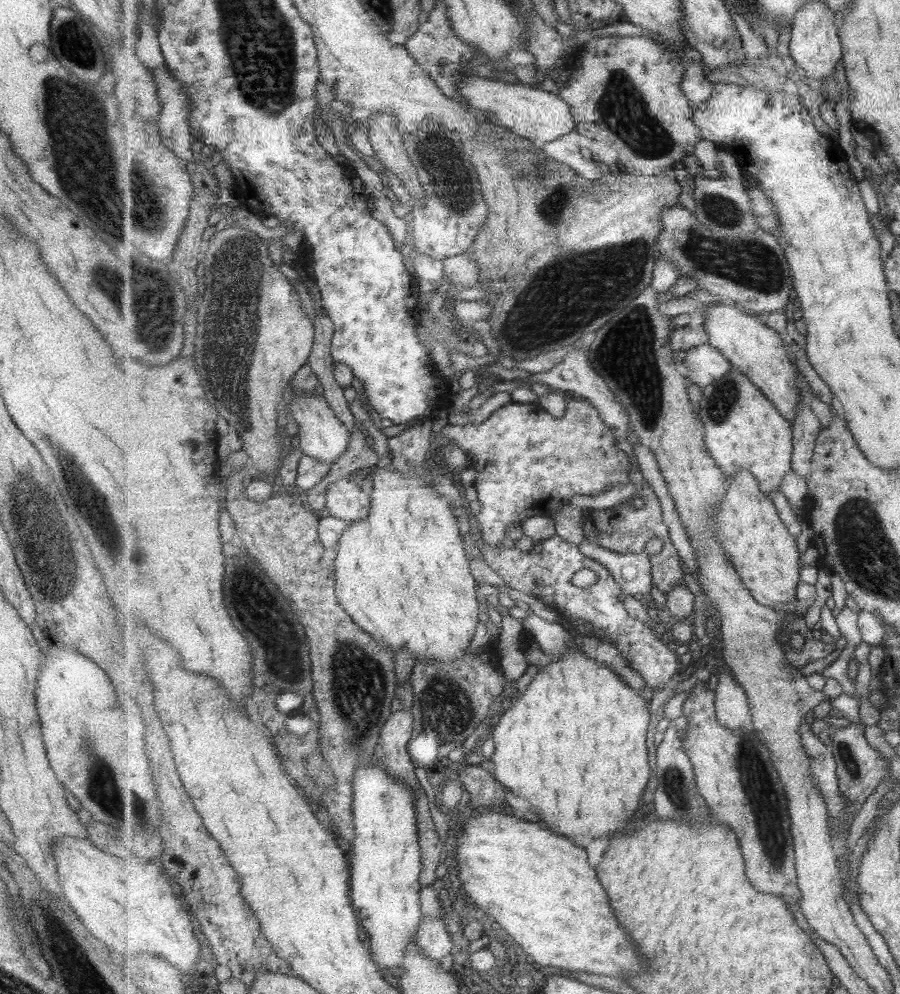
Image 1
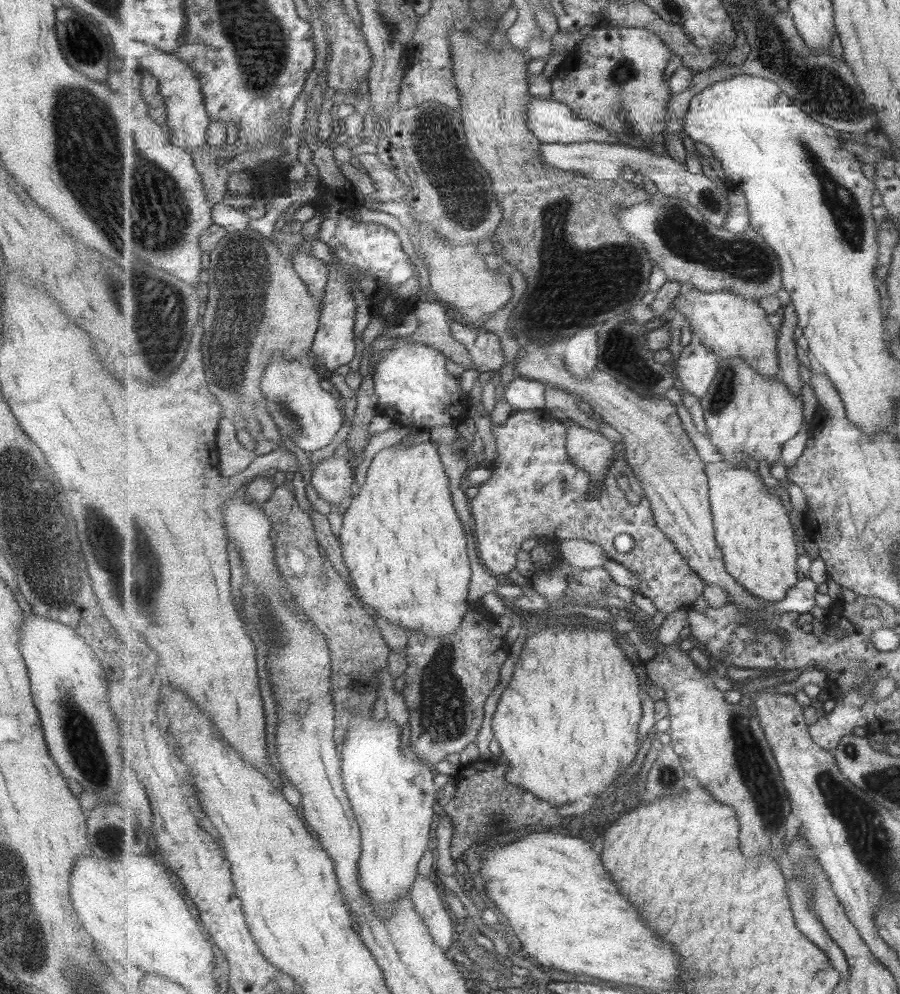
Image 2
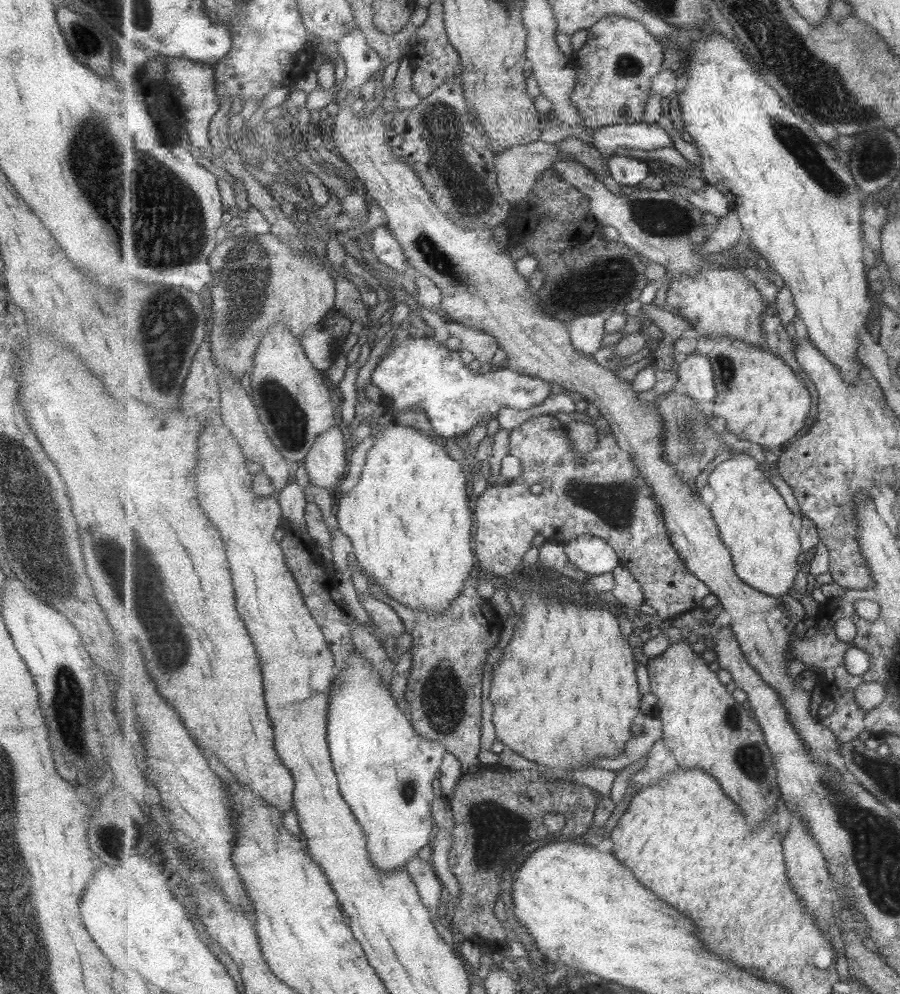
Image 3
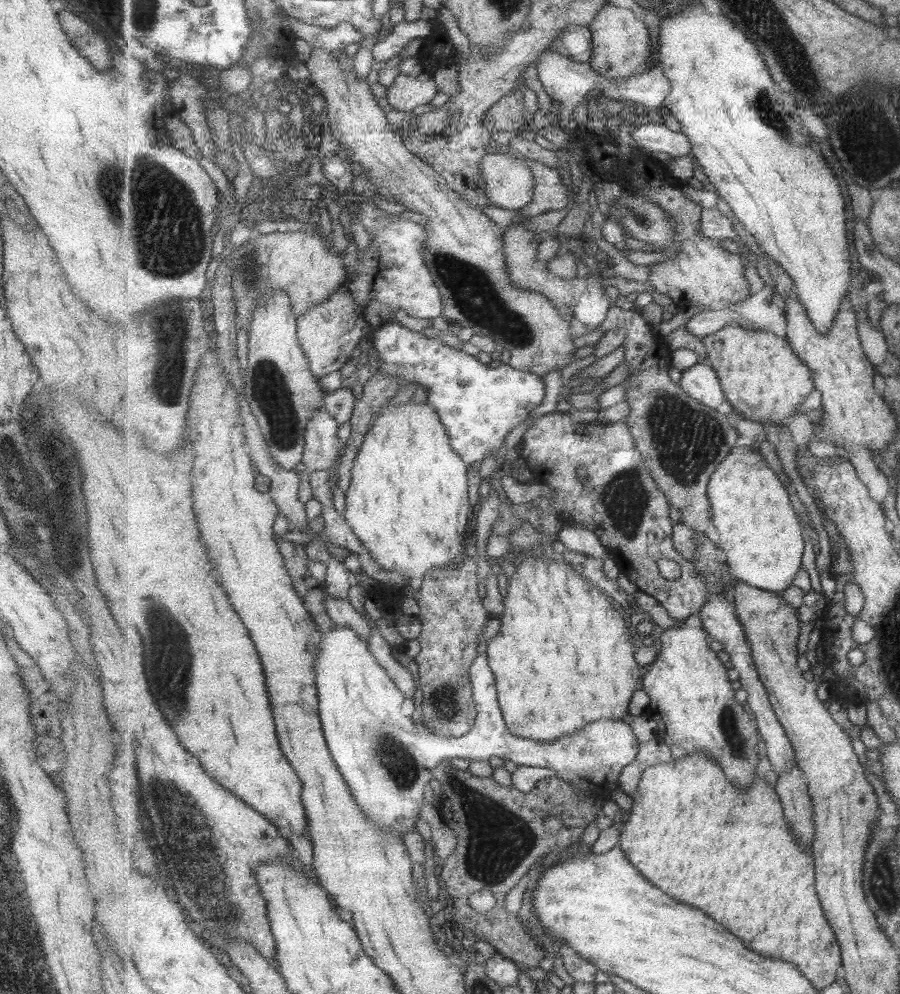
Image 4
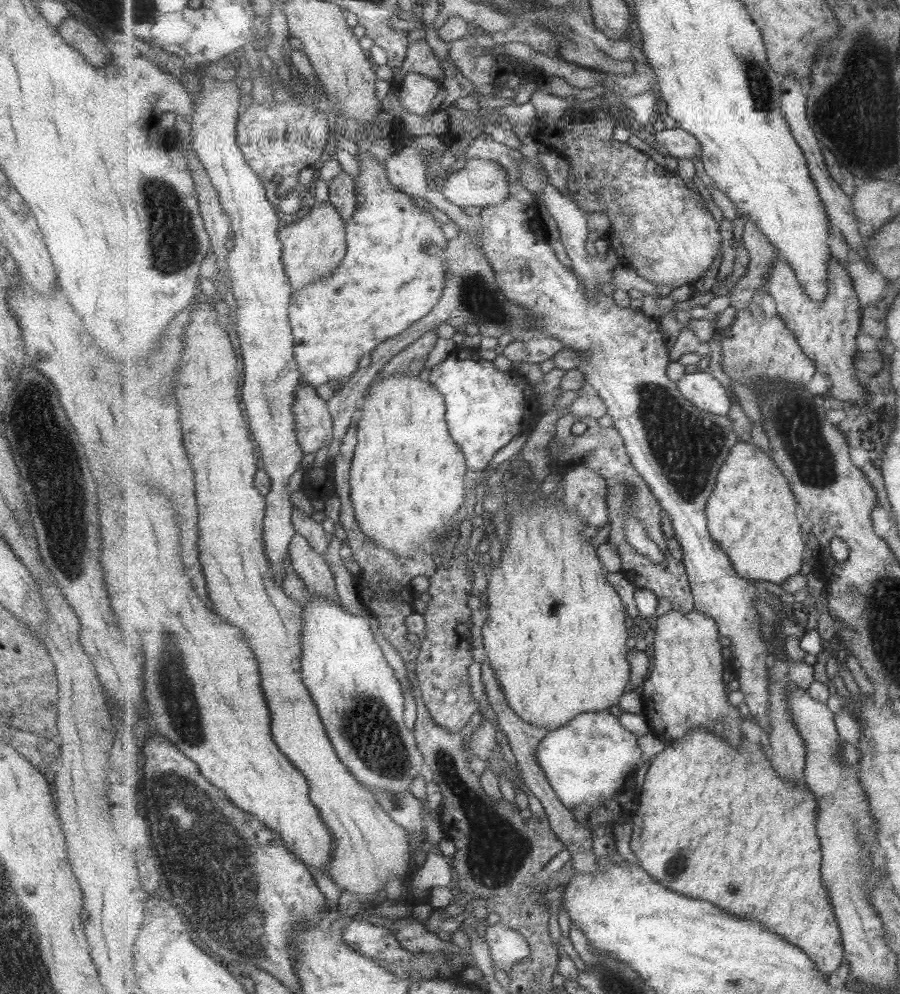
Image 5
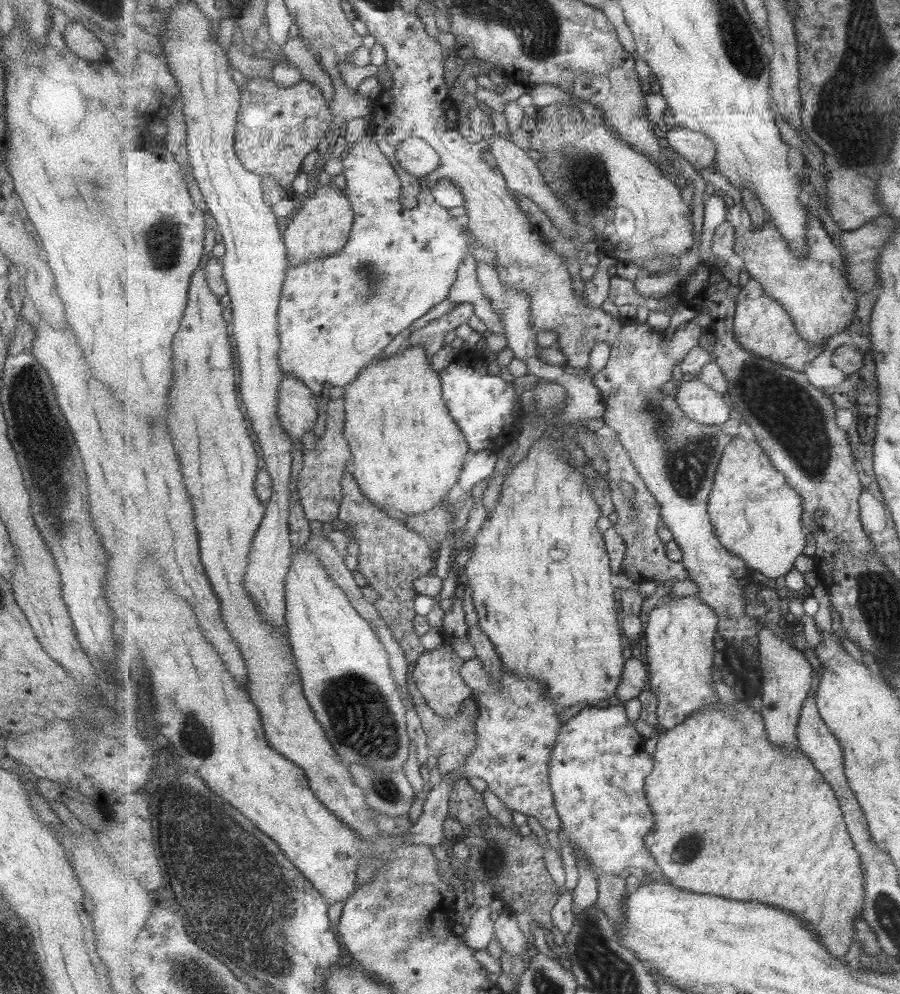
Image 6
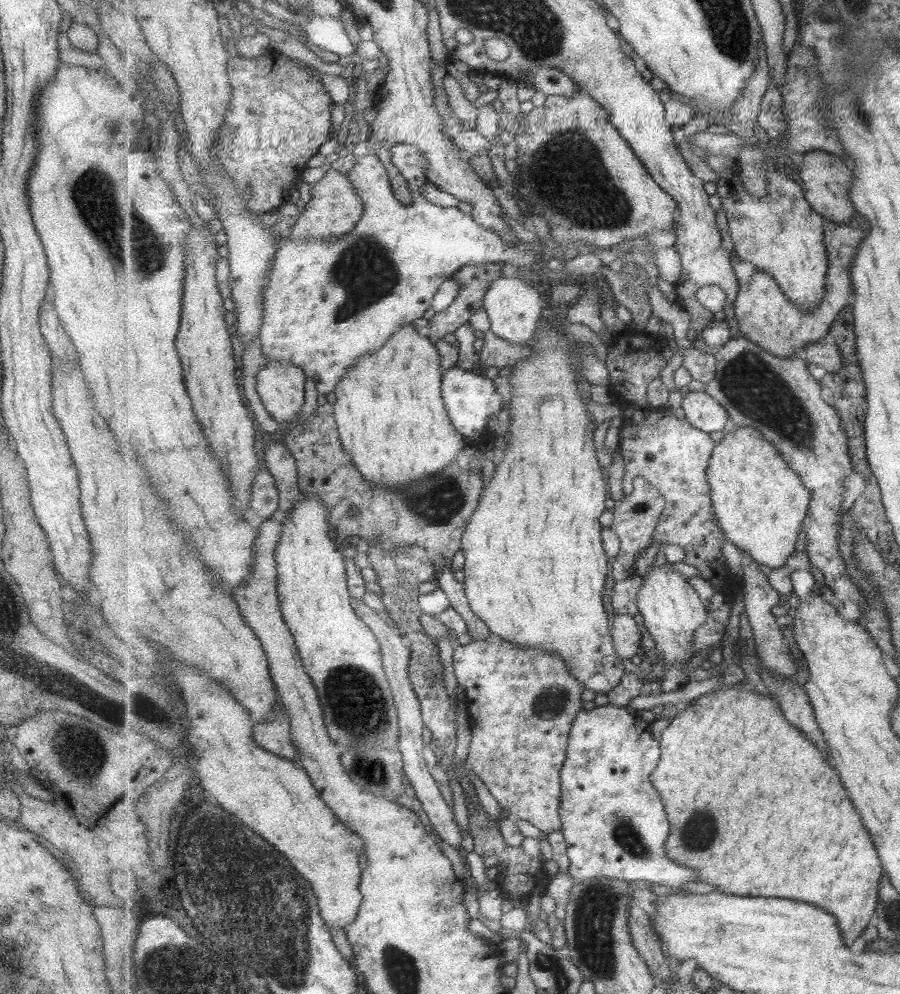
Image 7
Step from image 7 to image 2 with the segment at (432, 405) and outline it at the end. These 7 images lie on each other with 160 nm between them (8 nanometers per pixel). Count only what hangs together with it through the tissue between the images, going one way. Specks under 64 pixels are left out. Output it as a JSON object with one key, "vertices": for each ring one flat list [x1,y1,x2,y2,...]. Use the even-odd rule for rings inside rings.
{"vertices":[[433,442,413,443,409,447,403,446,401,443,392,445,385,449,381,449,367,468,367,476,365,483,357,489,356,495,351,500,351,504,347,505,343,512,343,523,340,529,340,541,342,542,343,557,345,565,351,573,351,581,357,589,358,600,362,600,364,604,368,604,374,608,375,613,385,621,397,626,403,627,408,632,418,630,422,634,426,634,428,638,443,638,449,634,457,632,463,625,463,619,467,617,467,611,470,609,469,589,473,577,471,562,469,562,469,545,468,545,468,528,465,526,462,518,458,514,458,509,454,504,454,495,449,488,449,476,445,472,445,466,441,462,441,456,437,452,437,446]]}

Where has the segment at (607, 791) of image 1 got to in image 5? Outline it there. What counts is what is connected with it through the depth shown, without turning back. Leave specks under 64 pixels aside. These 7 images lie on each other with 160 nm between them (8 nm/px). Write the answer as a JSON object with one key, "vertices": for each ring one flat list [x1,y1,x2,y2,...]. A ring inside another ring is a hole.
{"vertices":[[529,493,521,495,518,503,508,511,508,517,510,521,509,530,507,531,507,547,503,548,501,556,495,560,495,564,492,566,491,575,487,577,489,621,485,624,483,643,499,685,501,685,505,698,515,714,518,714,525,722,533,724,535,727,542,726,550,732,569,724,580,714,587,712,601,713,607,708,611,708,611,706,617,706,621,702,621,696,629,691,632,666,628,659,630,649,627,648,627,640,631,635,629,635,629,630,625,626,628,614,621,601,621,596,607,582,607,572,603,567,603,562,601,562,601,556,597,553,597,549,591,547,589,543,591,538,582,536,582,530,587,527,587,524,578,516,576,510,570,510,561,499,557,500,552,496,542,498]]}

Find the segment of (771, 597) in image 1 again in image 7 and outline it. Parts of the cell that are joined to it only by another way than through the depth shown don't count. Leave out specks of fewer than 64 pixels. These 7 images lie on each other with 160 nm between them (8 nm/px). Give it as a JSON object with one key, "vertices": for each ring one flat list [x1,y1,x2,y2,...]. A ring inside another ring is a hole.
{"vertices":[[751,426,738,427,736,431,725,434,714,448,707,474,712,488,712,508,726,538,742,553,751,555,759,565,773,571,787,565,800,541,799,534,803,531,804,520,810,509,812,492,790,467,789,461,782,457,778,447,769,442,760,429]]}

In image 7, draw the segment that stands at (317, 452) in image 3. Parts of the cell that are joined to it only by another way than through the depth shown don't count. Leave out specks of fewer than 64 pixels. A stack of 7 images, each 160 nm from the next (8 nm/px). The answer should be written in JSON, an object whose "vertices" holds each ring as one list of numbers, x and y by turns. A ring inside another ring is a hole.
{"vertices":[[266,361,265,367,256,375,257,392,261,396,266,410,276,422,286,422,288,425,296,424,300,412,305,406,305,382,307,382,305,371,291,363]]}

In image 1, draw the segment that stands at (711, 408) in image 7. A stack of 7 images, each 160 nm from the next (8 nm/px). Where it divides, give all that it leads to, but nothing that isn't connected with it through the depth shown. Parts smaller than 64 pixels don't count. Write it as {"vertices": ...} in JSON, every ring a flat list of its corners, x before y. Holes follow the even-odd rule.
{"vertices":[[707,343,686,352,682,370,691,382,702,389,713,385,734,368,732,362,717,349,711,343]]}

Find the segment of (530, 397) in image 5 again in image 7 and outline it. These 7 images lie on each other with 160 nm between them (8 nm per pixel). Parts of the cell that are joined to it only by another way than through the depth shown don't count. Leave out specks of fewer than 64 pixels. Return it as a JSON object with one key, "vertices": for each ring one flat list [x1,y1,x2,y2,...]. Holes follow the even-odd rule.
{"vertices":[[454,367,446,371,442,378,442,395,446,402,446,409,454,422,455,428,469,439,481,440,487,432,491,416,499,414,507,403,499,390,495,388,492,379,483,377,482,374,468,371,464,368]]}

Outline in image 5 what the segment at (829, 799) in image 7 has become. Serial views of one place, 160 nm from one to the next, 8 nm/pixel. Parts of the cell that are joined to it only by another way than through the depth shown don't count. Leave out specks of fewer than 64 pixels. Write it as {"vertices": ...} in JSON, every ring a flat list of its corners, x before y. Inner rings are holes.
{"vertices":[[694,728,650,761,639,792,642,805,632,821,630,848,638,864,663,886,713,902,739,918,763,922,773,934,783,934,787,942,803,946,829,978,843,964,846,953,829,890,822,882,822,839,815,828,818,802,806,784,793,786,777,776,758,743,745,738,744,745,732,746,714,731]]}

